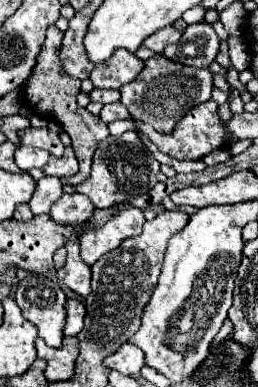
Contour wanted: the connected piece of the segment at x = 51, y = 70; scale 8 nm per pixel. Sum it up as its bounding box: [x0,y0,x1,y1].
[22,25,110,185]

